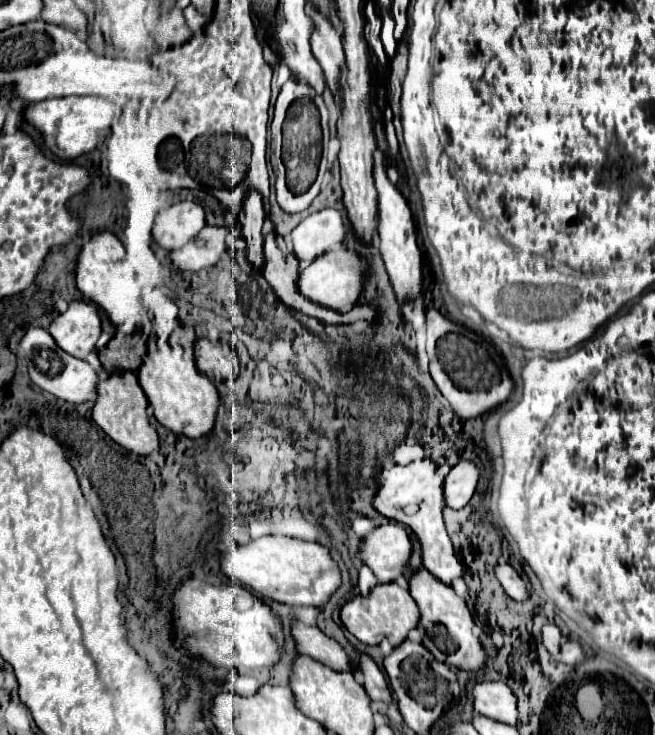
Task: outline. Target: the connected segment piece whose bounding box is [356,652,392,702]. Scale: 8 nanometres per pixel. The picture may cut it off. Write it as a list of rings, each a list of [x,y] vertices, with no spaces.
[[[358,652],[358,672],[364,676],[364,690],[368,692],[370,698],[374,700],[382,700],[382,702],[390,702],[392,700],[392,694],[388,690],[388,684],[386,684],[386,678],[384,674],[380,672],[380,668],[374,664],[374,660],[364,654],[364,652]]]

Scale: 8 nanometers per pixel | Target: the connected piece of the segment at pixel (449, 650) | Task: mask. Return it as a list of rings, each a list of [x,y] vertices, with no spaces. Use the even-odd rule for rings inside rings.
[[[418,568],[408,578],[408,590],[418,604],[420,610],[420,624],[426,636],[434,642],[434,646],[442,652],[438,660],[452,664],[462,670],[476,670],[484,664],[486,654],[480,640],[472,634],[474,618],[466,606],[466,602],[454,592],[452,586],[446,586],[436,576],[432,576],[426,568]]]

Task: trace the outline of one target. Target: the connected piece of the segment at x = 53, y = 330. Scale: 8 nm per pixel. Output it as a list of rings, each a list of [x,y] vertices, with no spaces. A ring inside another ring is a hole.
[[[74,300],[64,314],[52,320],[48,332],[64,352],[74,358],[84,358],[96,348],[102,332],[98,308],[92,302]]]

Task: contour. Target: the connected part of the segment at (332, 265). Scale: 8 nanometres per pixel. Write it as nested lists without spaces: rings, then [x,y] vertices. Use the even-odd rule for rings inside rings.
[[[340,246],[336,250],[328,250],[320,254],[308,268],[298,270],[298,292],[310,302],[330,308],[334,312],[350,312],[360,296],[364,276],[366,276],[366,268],[362,264],[362,258],[352,250]]]

